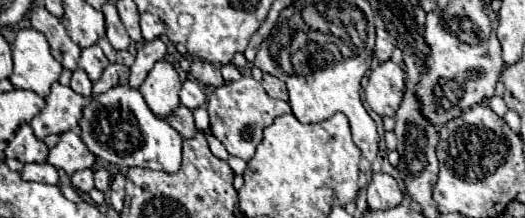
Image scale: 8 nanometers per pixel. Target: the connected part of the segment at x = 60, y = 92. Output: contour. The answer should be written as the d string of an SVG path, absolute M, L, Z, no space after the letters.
M53 83L51 93L45 97L45 109L31 121L33 133L43 141L51 133L65 133L79 125L79 115L85 105L85 97L75 93L71 87Z

